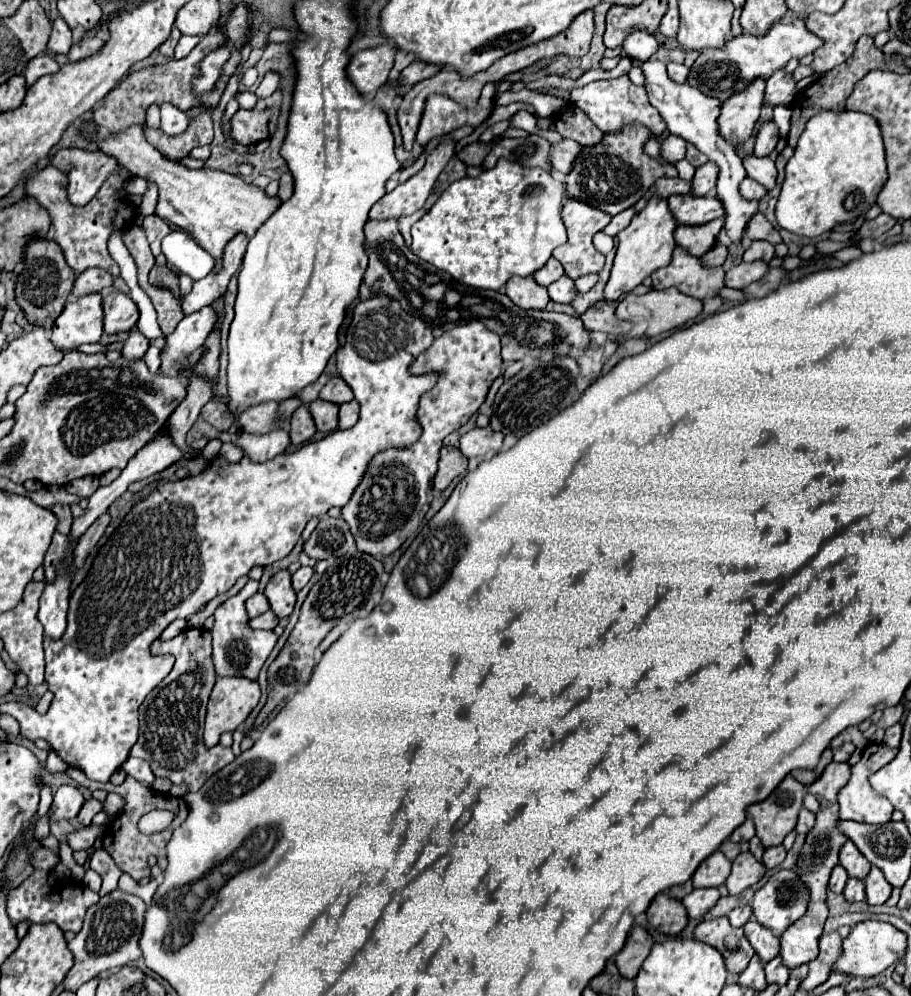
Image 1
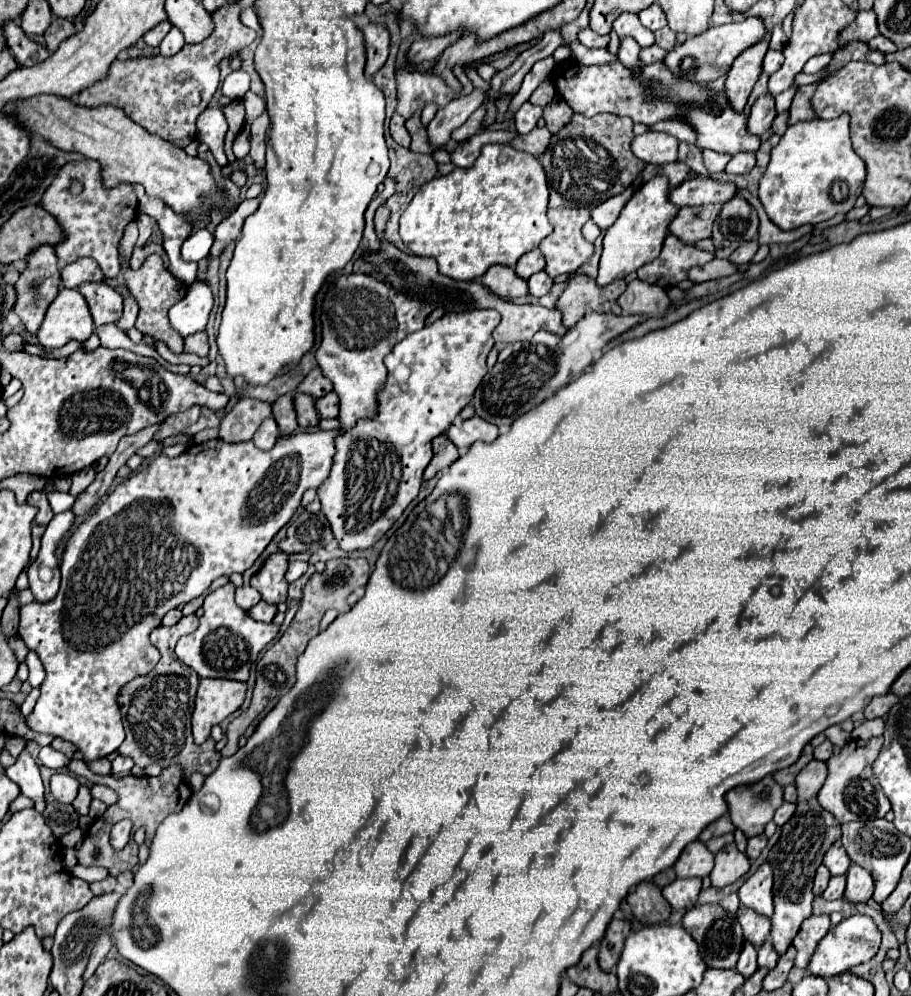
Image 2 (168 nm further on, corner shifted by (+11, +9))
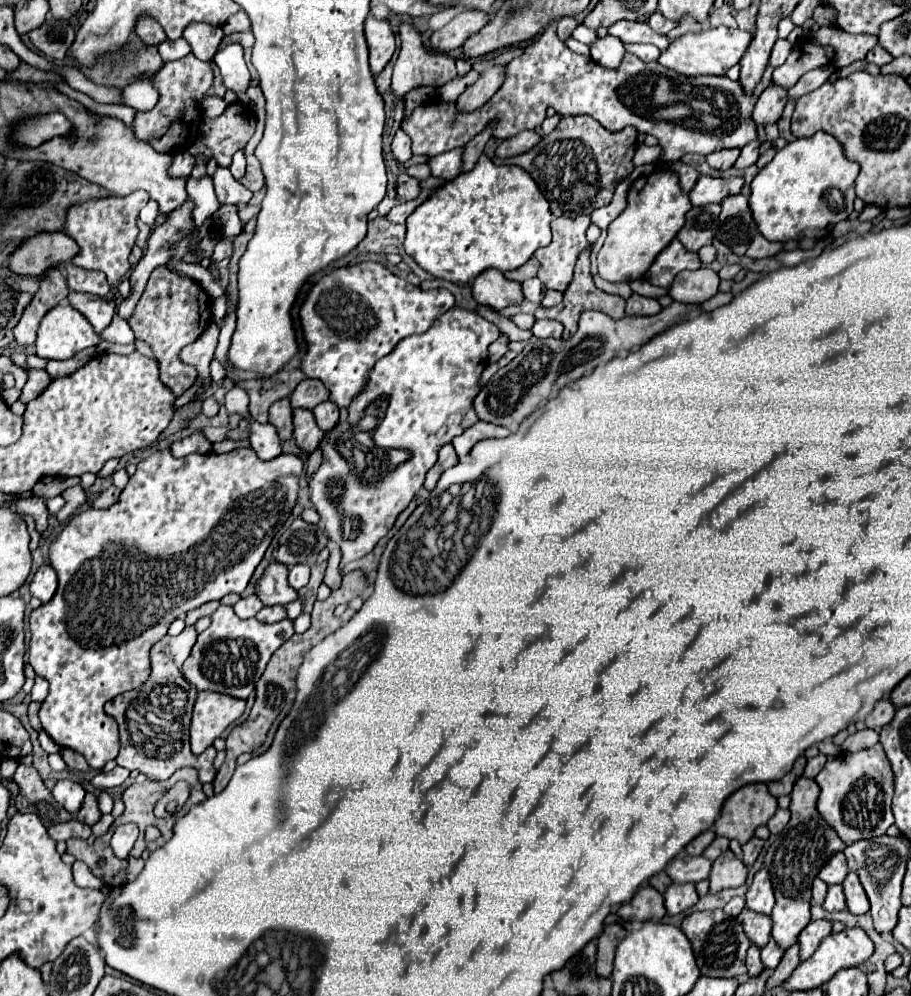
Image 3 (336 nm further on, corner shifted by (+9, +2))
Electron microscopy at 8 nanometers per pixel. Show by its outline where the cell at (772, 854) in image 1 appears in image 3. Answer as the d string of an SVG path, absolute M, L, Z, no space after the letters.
M752 838L752 840L748 840L744 846L742 846L742 852L744 852L744 864L746 866L752 866L754 862L756 862L756 858L758 858L758 854L762 852L762 848L764 848L764 840L760 840L760 838Z

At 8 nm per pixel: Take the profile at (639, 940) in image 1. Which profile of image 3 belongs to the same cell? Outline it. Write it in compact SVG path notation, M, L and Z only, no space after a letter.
M608 924L604 926L602 936L598 938L598 960L596 960L596 972L598 976L608 978L612 974L612 962L616 954L618 942L626 938L626 930L620 924Z

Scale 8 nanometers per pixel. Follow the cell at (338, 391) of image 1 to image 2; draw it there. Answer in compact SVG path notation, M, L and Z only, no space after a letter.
M318 367L312 369L304 377L304 381L296 387L296 393L306 393L306 395L310 395L314 399L318 399L318 397L322 397L322 395L326 395L330 391L332 391L332 383L322 375L322 371Z

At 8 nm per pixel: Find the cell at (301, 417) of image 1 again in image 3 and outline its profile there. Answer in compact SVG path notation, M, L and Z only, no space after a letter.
M282 398L270 406L270 422L276 426L280 440L290 440L292 438L292 408L290 400Z

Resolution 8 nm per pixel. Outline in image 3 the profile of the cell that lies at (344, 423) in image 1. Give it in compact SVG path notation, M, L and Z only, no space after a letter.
M322 402L318 404L314 410L314 418L316 418L316 424L322 428L322 430L332 430L338 422L338 406L334 402Z

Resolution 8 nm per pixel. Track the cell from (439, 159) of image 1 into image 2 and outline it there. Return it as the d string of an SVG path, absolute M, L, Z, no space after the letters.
M474 89L470 95L460 95L452 99L446 107L442 107L436 113L436 117L426 127L430 143L444 145L446 141L450 141L450 133L456 127L460 127L472 115L472 111L476 111L476 107L480 107L484 101L486 101L486 95L482 89Z

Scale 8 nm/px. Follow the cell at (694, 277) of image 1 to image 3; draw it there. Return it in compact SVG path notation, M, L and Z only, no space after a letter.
M672 240L654 260L650 270L646 272L646 280L654 286L668 288L670 282L674 282L676 274L682 270L698 270L702 266L696 252L688 252L680 240Z

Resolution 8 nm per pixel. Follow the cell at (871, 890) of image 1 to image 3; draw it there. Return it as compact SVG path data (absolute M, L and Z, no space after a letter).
M850 872L842 886L844 886L848 912L852 912L852 914L866 914L868 912L868 898L866 898L866 892L864 892L862 884L858 882L858 874Z

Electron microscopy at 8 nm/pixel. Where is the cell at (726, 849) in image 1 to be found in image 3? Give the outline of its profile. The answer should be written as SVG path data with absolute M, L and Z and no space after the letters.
M716 836L716 840L704 850L704 856L708 858L708 860L716 860L720 854L724 854L726 850L730 848L730 840L726 840L726 838L722 838L722 836Z

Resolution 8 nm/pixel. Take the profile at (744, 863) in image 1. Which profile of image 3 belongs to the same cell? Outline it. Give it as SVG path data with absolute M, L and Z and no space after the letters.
M732 850L724 852L718 860L712 864L710 872L710 894L716 894L724 888L738 888L746 882L746 866L742 860L734 856Z

